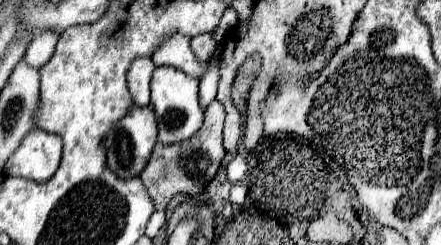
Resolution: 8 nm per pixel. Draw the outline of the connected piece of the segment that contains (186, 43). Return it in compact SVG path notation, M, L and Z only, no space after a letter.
M172 35L166 43L162 43L156 53L152 55L154 65L170 65L176 67L196 79L200 79L208 71L208 61L200 63L192 49L190 49L190 39L184 35Z

